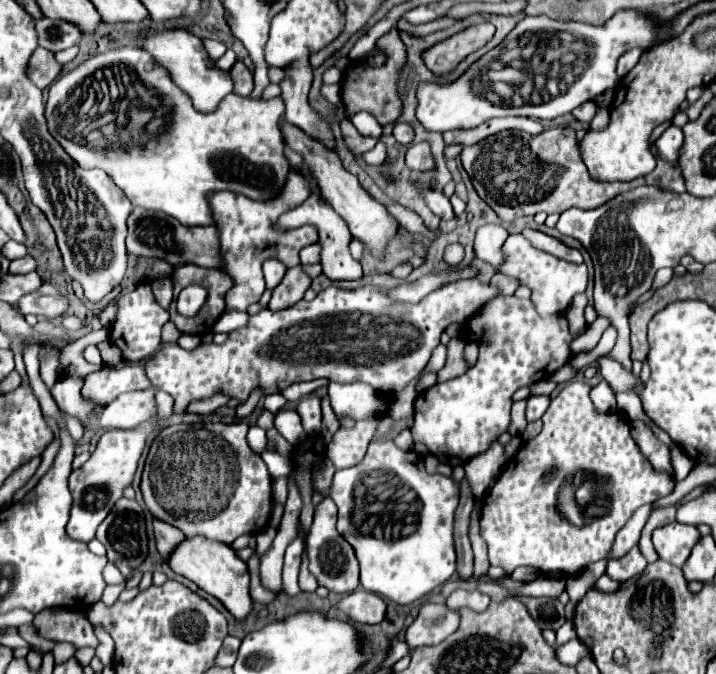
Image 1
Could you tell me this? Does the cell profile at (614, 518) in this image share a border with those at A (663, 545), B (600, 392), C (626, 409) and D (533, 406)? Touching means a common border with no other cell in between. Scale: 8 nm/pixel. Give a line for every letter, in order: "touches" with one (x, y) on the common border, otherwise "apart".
A: apart
B: touches (596, 408)
C: touches (624, 416)
D: touches (546, 409)

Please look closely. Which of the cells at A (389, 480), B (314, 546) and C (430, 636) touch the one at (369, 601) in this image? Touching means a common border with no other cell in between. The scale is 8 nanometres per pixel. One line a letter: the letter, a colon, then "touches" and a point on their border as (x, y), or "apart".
A: touches (374, 593)
B: touches (351, 592)
C: apart

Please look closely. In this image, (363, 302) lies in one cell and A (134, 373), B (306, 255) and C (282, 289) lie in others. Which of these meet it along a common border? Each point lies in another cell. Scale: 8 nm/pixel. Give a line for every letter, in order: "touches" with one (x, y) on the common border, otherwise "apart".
A: touches (135, 390)
B: apart
C: touches (284, 307)

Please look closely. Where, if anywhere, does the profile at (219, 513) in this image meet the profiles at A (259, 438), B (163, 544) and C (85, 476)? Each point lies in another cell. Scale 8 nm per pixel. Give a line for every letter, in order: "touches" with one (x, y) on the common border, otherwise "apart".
A: touches (248, 442)
B: touches (172, 525)
C: touches (153, 436)

